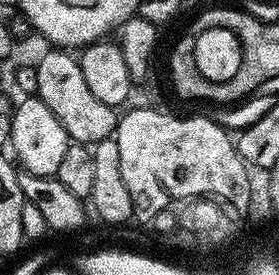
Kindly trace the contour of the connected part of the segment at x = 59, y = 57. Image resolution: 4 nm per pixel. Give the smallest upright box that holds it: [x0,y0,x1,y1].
[35,47,117,147]

